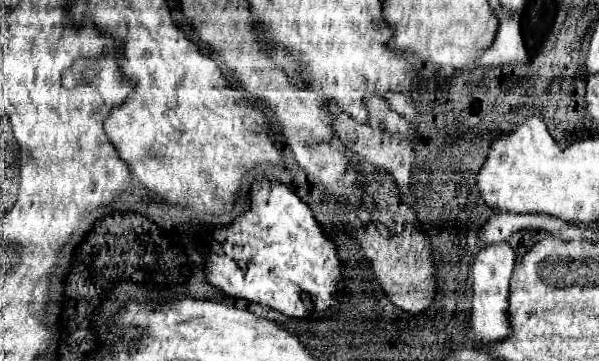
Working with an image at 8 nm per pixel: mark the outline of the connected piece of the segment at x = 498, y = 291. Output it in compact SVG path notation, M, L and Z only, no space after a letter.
M501 241L483 247L473 261L473 315L469 331L469 339L473 341L473 345L505 339L511 331L507 321L507 295L509 295L509 279L513 273L515 257L517 255L513 247Z

